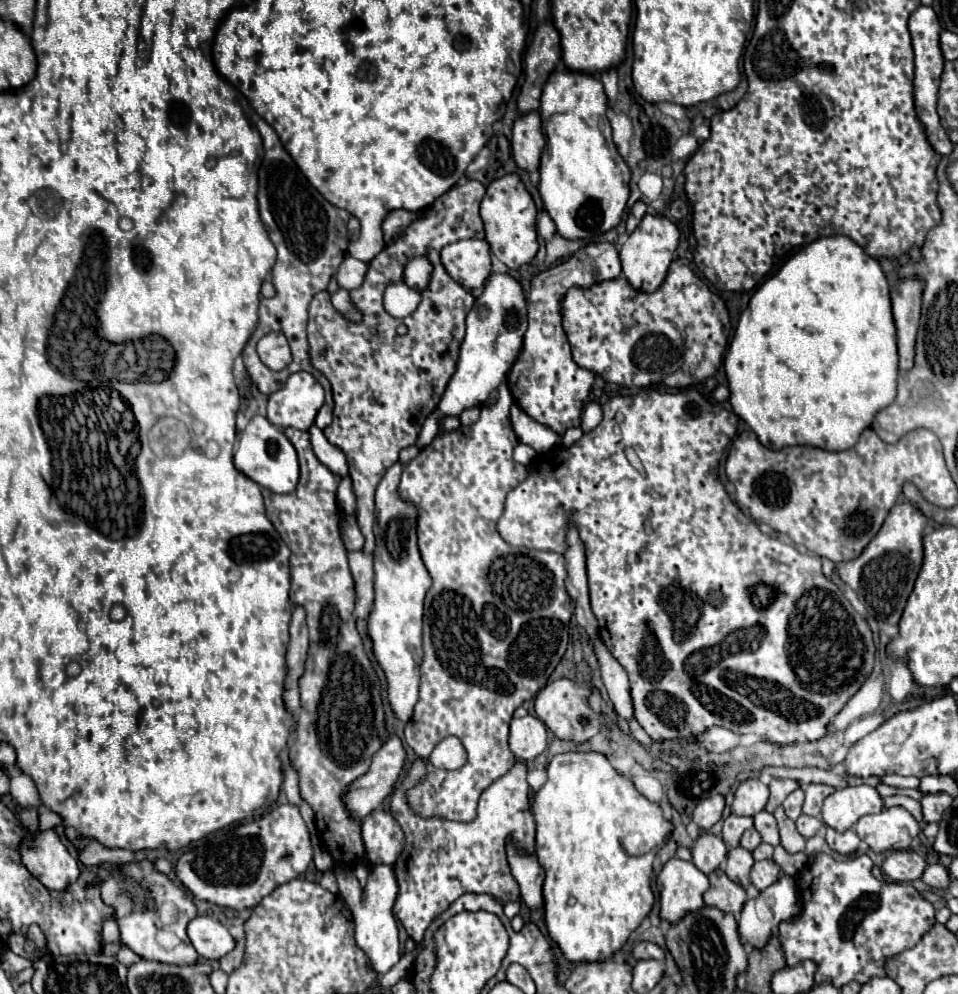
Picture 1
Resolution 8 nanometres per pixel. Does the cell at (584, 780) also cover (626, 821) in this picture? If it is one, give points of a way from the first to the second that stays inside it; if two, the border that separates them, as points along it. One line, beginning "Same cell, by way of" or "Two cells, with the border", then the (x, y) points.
Same cell, by way of (603, 811)

